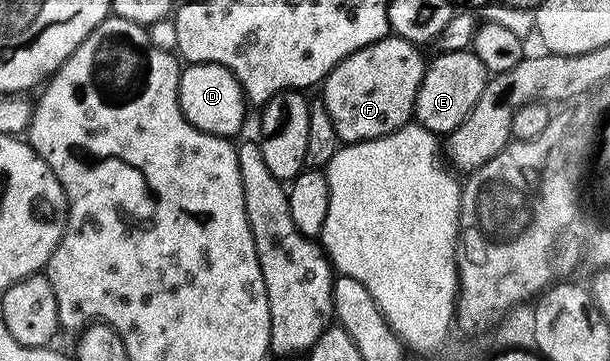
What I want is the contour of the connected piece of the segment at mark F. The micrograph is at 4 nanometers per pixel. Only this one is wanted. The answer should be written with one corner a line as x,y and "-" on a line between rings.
395,41
374,43
336,65
321,84
322,106
342,144
379,139
412,122
415,95
423,80
425,58
419,51
406,51

